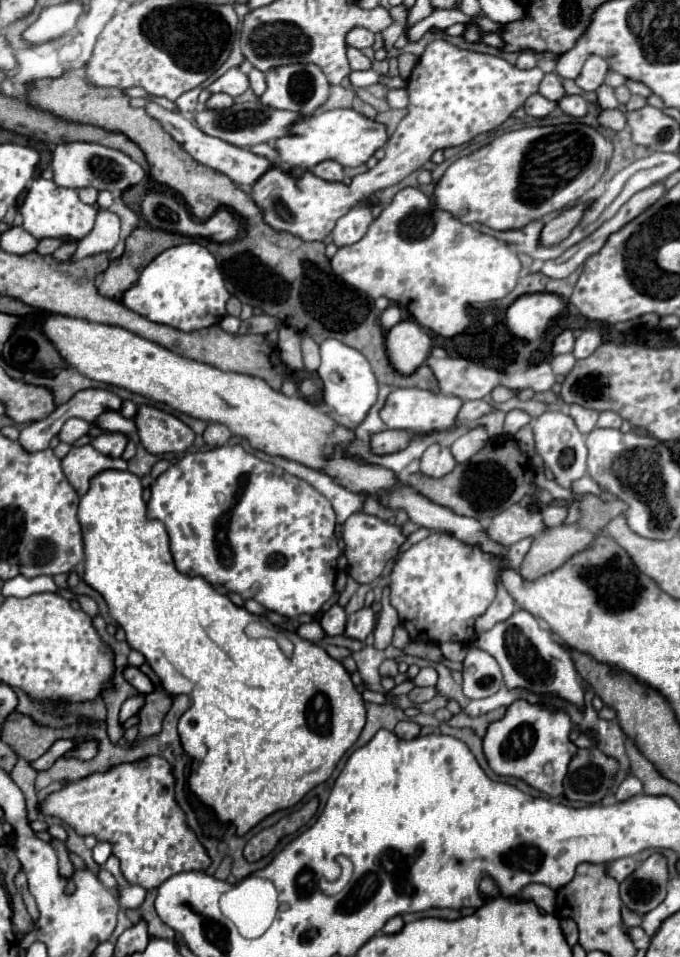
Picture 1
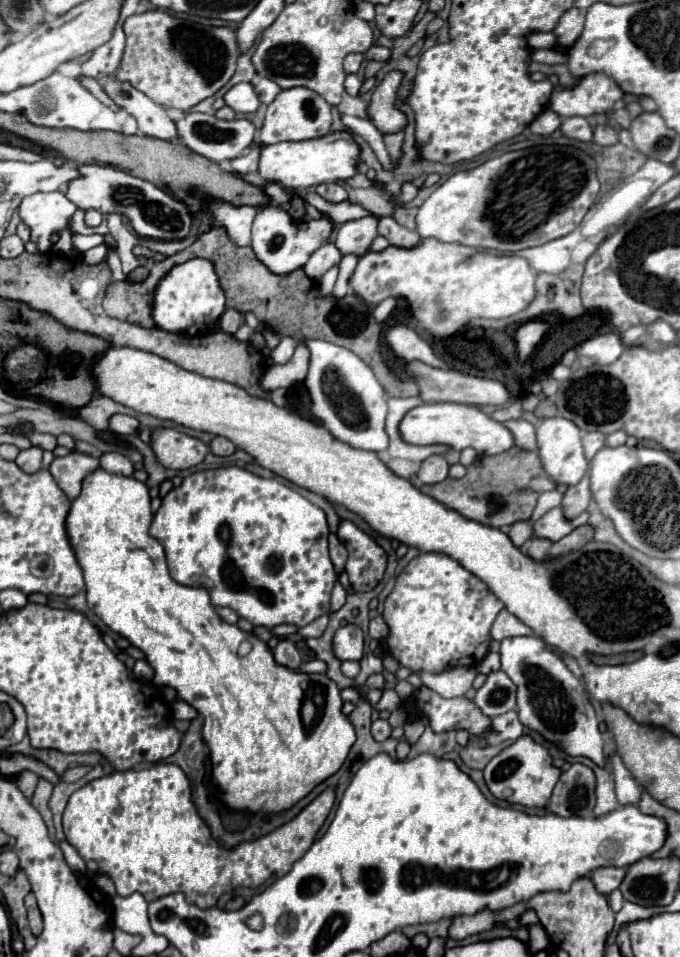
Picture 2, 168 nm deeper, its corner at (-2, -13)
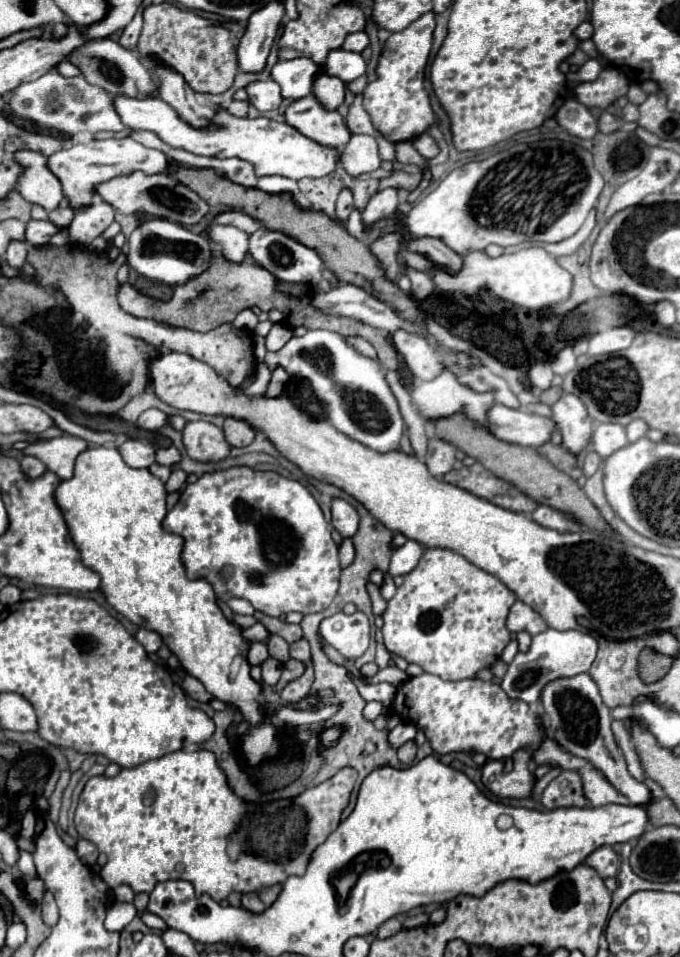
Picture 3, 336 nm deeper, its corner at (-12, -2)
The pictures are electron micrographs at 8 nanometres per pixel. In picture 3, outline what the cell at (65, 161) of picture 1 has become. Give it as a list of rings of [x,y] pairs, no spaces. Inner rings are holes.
[[[136,171],[126,177],[114,177],[102,185],[96,187],[98,195],[110,203],[116,211],[122,215],[132,215],[132,213],[150,213],[154,217],[170,219],[180,225],[196,225],[204,215],[208,215],[208,205],[204,199],[200,199],[192,189],[182,185],[178,177],[160,173],[160,175],[146,175],[142,171]]]

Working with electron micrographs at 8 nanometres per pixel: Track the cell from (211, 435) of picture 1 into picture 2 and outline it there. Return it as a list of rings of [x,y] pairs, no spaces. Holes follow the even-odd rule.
[[[216,436],[212,442],[210,442],[210,450],[216,454],[216,456],[230,456],[236,448],[230,440],[222,438],[222,436]]]

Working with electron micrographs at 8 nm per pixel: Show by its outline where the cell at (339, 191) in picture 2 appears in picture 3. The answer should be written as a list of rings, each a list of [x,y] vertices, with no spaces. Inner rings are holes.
[[[344,189],[340,195],[338,195],[338,203],[336,203],[336,219],[340,223],[346,223],[350,213],[352,213],[354,205],[352,205],[352,195],[348,189]]]

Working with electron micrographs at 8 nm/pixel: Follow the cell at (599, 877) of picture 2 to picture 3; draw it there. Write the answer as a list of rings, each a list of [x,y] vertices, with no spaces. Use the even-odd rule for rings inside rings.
[[[602,845],[602,847],[598,847],[596,851],[592,851],[592,853],[584,859],[584,863],[590,865],[592,869],[596,869],[602,879],[606,879],[606,877],[616,877],[618,867],[620,867],[620,857],[616,855],[616,851],[614,851],[612,847]]]

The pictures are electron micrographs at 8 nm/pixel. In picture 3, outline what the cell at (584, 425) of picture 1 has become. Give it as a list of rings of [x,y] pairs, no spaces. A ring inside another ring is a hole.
[[[600,423],[592,435],[588,449],[596,451],[600,457],[606,459],[606,457],[610,457],[610,453],[614,453],[626,445],[628,445],[626,427],[614,425],[614,423]]]

